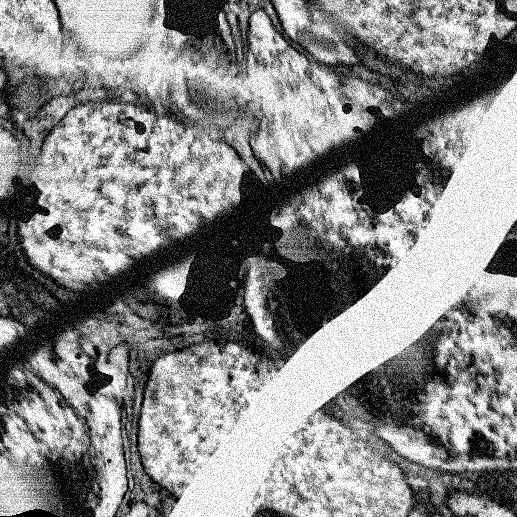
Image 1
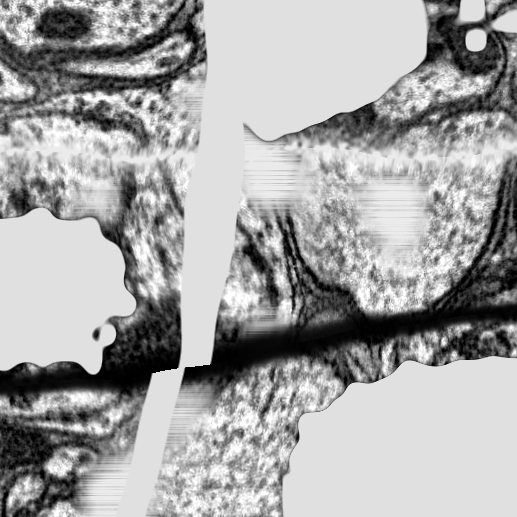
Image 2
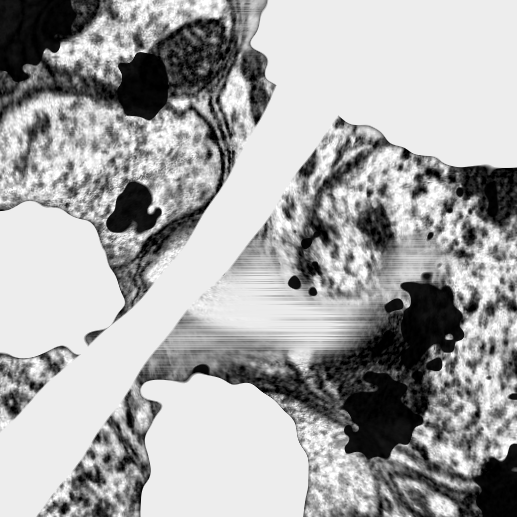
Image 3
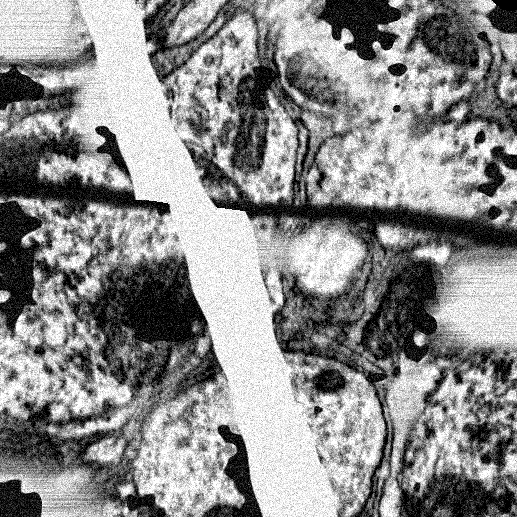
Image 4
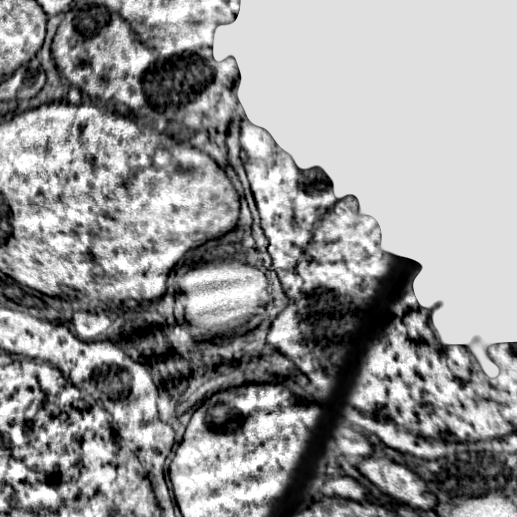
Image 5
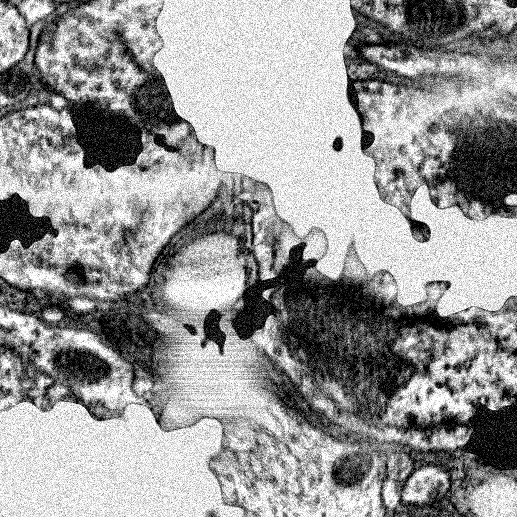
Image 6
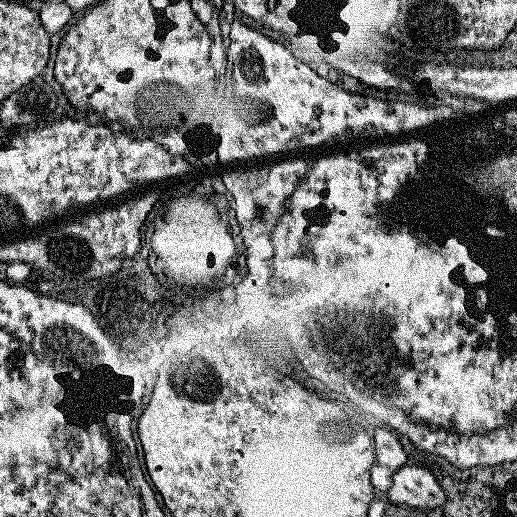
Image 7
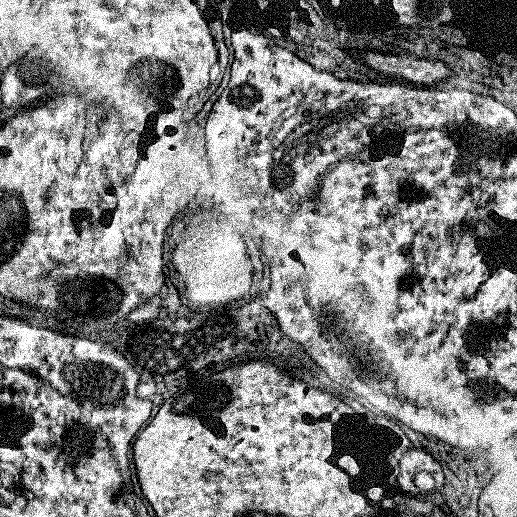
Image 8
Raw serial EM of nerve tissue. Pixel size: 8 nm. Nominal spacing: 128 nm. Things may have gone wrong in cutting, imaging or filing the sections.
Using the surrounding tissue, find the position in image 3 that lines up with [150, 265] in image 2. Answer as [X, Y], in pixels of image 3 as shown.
[366, 274]

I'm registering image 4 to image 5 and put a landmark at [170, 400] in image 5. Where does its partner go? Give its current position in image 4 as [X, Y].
[383, 357]

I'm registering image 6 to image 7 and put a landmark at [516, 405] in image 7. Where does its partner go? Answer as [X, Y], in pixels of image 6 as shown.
[516, 392]

